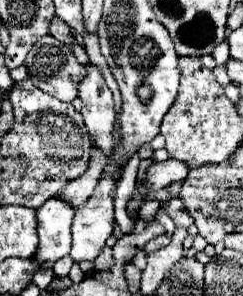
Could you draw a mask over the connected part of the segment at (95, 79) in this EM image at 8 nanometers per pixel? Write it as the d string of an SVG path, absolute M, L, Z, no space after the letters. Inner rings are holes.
M87 65L85 83L79 87L79 99L83 101L83 121L89 131L91 145L103 155L115 153L115 105L111 89L107 87L101 71L95 65Z

